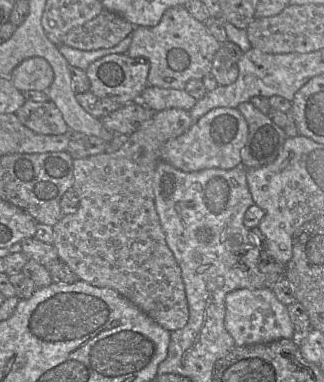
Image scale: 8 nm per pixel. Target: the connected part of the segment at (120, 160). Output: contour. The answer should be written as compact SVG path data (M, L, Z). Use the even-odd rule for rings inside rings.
M169 108L157 111L127 137L119 150L73 160L72 190L78 197L79 206L76 212L63 215L53 226L53 245L57 256L77 275L78 280L115 290L169 332L187 324L189 310L180 268L166 244L156 212L154 176L162 146L186 132L191 125L192 119L187 110Z

